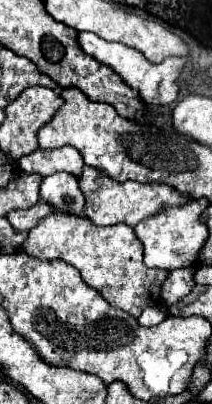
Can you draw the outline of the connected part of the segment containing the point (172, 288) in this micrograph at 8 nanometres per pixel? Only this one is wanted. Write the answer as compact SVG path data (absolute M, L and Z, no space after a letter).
M182 268L182 270L174 270L168 274L166 282L162 284L162 300L166 302L166 306L176 304L178 300L182 300L184 296L188 296L188 292L195 286L194 268Z

